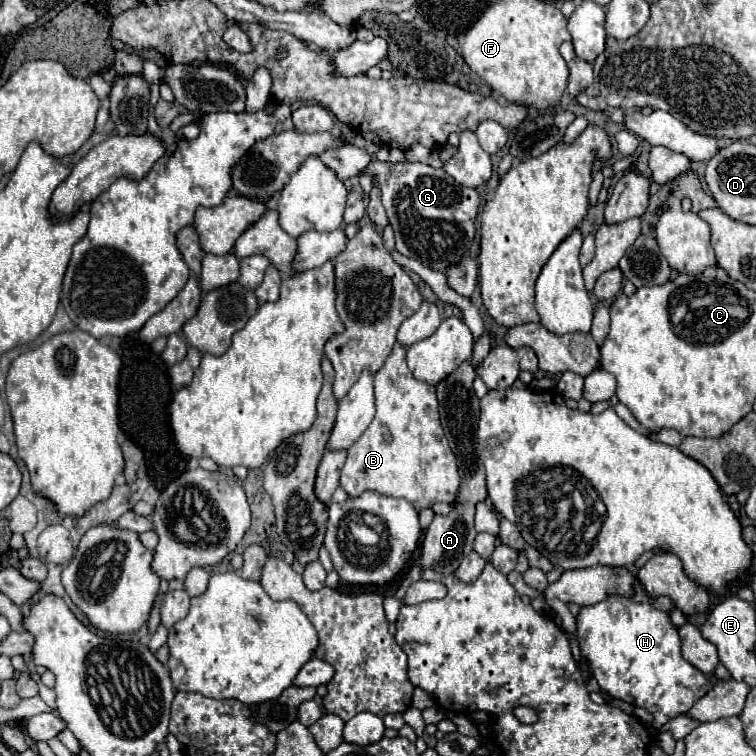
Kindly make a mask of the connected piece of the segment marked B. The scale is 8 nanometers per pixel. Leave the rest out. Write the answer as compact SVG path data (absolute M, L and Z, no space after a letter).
M400 344L392 348L384 366L374 374L374 398L376 416L366 428L366 432L348 448L348 458L340 476L340 486L348 492L348 496L360 496L366 490L374 490L384 496L404 498L418 512L424 508L432 508L436 502L454 502L460 490L460 474L456 456L440 424L436 388L412 376L412 372L406 366L406 350Z

